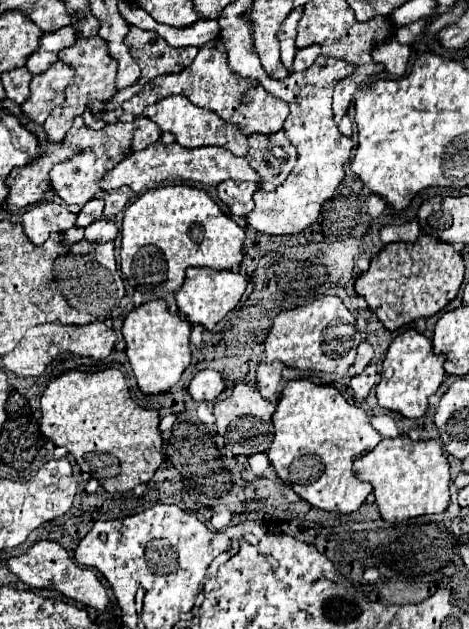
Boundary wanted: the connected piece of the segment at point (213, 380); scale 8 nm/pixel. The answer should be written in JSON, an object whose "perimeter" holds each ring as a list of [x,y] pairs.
{"perimeter":[[[204,369],[204,371],[196,373],[196,377],[192,379],[192,383],[188,387],[192,399],[196,399],[196,401],[214,401],[224,389],[226,389],[226,383],[224,383],[222,375],[214,369]]]}

